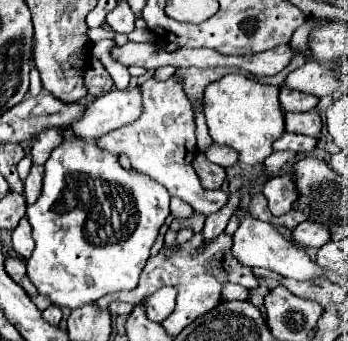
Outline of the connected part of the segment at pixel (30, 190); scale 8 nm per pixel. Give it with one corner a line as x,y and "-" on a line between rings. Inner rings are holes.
32,165
30,173
28,173
26,181
24,181
24,197
26,197
28,205
32,205
40,195
42,175
44,175
44,165

